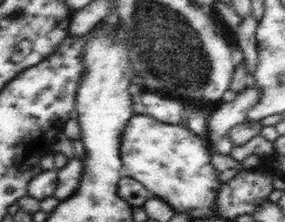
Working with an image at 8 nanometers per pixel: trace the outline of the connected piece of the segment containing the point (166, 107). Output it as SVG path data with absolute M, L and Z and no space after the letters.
M144 90L140 96L142 104L146 106L146 115L152 115L163 124L182 124L184 119L184 104L173 98L164 98L156 92Z

